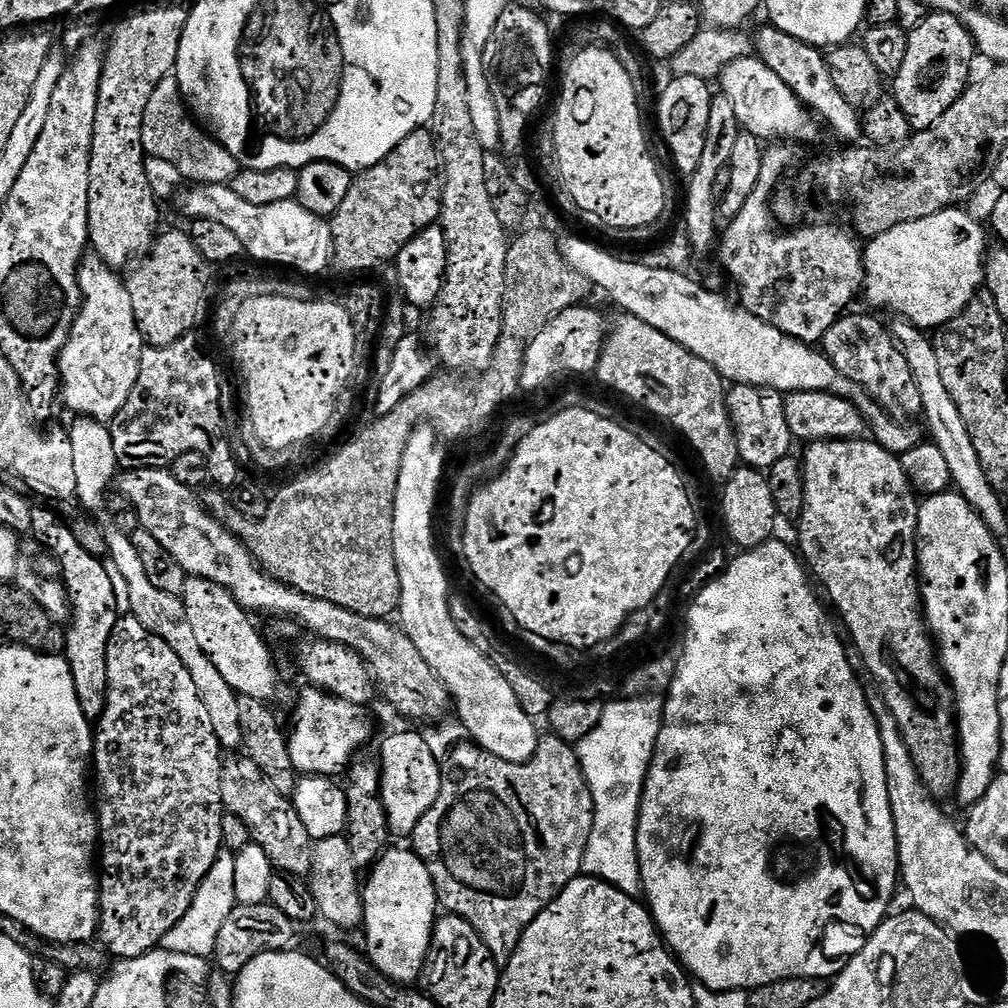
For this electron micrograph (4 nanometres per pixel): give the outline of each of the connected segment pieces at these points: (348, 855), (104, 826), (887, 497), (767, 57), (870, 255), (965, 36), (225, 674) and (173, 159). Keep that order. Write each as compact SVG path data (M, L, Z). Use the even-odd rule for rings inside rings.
M347 835L317 840L311 845L311 852L312 861L306 879L309 890L314 894L317 913L325 916L336 928L359 929L364 922L362 876L354 862Z
M131 614L117 617L110 640L107 642L107 704L103 714L97 721L93 735L92 770L94 788L100 791L100 808L98 804L98 891L100 893L100 919L98 921L98 940L113 957L122 960L133 960L142 954L151 952L159 945L176 923L190 910L190 902L194 902L194 894L206 878L210 866L218 858L222 850L222 816L225 808L222 794L216 796L216 772L222 767L222 749L218 742L214 726L211 725L210 714L203 705L198 688L194 683L182 659L167 646L164 640L158 640L142 626L142 622Z
M859 438L859 439L850 439L850 440L814 440L807 445L804 449L805 452L802 452L802 463L804 466L804 477L806 478L806 502L804 503L804 509L802 510L802 514L800 515L798 521L798 527L800 527L800 548L798 547L798 552L801 557L806 561L807 567L810 569L811 575L815 577L818 581L820 579L819 587L823 589L825 588L828 591L828 596L832 599L831 607L835 609L837 608L840 611L840 620L839 623L843 625L845 624L848 627L848 632L852 635L852 644L851 647L854 649L856 647L856 652L860 655L860 660L864 663L864 668L866 671L872 675L872 680L877 684L878 687L878 695L881 696L882 699L885 700L886 706L889 708L890 713L893 714L896 723L898 724L898 730L901 732L902 738L905 740L906 748L910 752L910 758L913 759L913 764L918 770L918 774L922 778L922 782L925 786L927 786L928 791L932 793L933 797L941 798L940 796L948 796L957 791L958 781L960 779L960 774L962 771L962 753L958 747L958 713L956 710L956 702L954 699L954 693L952 690L952 685L948 683L939 663L938 663L938 653L934 647L934 641L929 633L927 623L924 619L924 610L922 607L922 601L920 599L920 581L918 579L918 565L916 563L916 527L918 526L918 518L920 517L920 504L918 503L917 493L914 491L912 487L911 481L908 480L908 476L903 472L903 468L900 465L900 456L890 453L881 445L876 443L875 439L872 438Z
M765 26L759 34L755 35L754 50L757 57L764 61L764 65L770 70L774 70L774 74L778 74L778 78L782 78L782 82L786 82L786 86L793 88L796 91L796 97L811 109L821 121L824 119L832 123L833 130L842 139L861 139L861 117L858 115L857 109L852 108L850 102L846 102L842 98L842 94L838 94L838 86L834 86L834 82L830 78L828 61L821 49L814 48L810 44L804 44L798 38L790 38L785 32L779 32L777 28ZM827 92L829 92L833 102L836 103L836 108L827 108L820 101Z
M963 207L947 208L930 218L905 218L902 226L886 230L867 241L864 253L863 298L876 308L889 308L897 317L909 320L921 330L939 330L966 310L966 306L985 287L984 262L990 251L988 236Z
M932 12L908 32L906 59L902 62L902 70L898 70L894 77L894 99L912 130L925 132L942 118L942 114L946 114L946 110L950 110L950 106L954 106L970 83L968 75L972 72L972 59L977 56L972 36L958 16Z
M197 576L188 577L182 599L198 642L198 652L214 662L218 674L230 682L237 694L271 701L276 692L276 668L272 665L271 650L252 625L253 617L222 586Z
M175 75L158 82L154 94L150 94L150 106L146 106L144 115L145 153L178 166L178 174L182 174L185 181L193 185L231 185L232 179L241 169L240 164L230 154L230 150L221 146L219 139L213 138L207 131L200 132L199 127L201 125L193 119L188 105L184 103L184 95L180 92Z

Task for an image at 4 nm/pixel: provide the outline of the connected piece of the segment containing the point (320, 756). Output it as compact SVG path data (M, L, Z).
M311 686L305 687L305 692L296 700L296 717L292 720L292 732L287 733L290 762L294 762L297 773L310 776L335 777L335 772L349 767L350 761L357 755L356 752L372 736L372 724L368 721L365 709L354 702L348 702L329 692Z

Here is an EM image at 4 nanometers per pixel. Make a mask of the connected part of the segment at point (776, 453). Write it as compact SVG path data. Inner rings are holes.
M732 384L727 389L728 418L736 435L740 459L747 467L766 470L778 458L793 451L794 439L786 426L784 397L785 393L766 386Z

